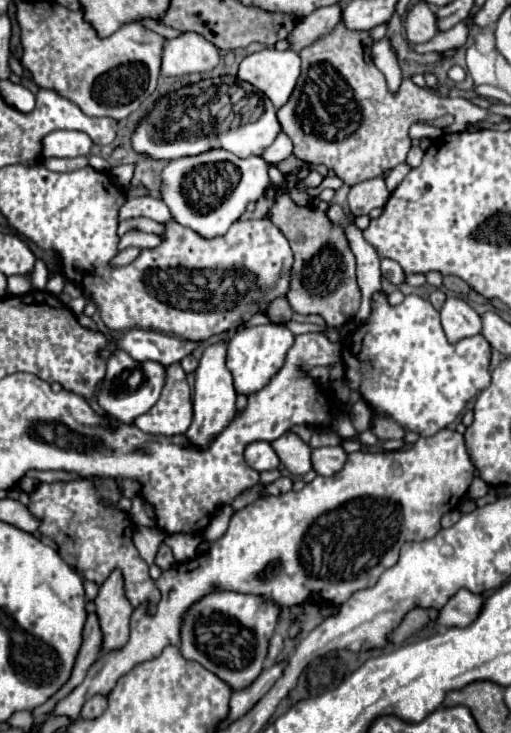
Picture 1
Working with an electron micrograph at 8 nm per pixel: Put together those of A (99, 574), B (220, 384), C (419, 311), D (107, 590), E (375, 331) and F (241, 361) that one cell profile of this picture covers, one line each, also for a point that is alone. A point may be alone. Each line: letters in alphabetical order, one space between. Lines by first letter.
A
B
C E
D
F

